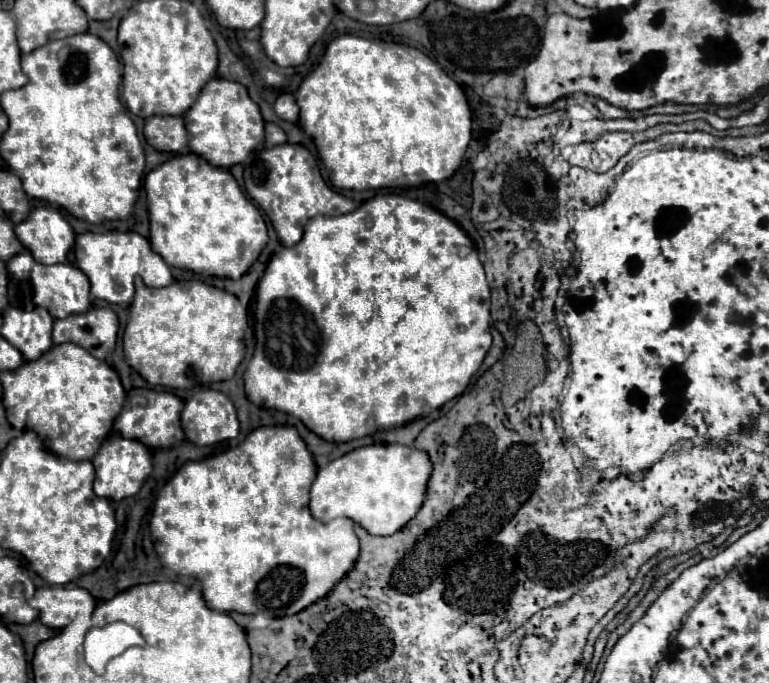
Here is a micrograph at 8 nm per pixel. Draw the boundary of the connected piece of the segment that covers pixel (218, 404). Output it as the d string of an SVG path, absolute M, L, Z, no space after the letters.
M217 390L195 392L181 412L181 424L189 442L211 446L239 434L239 420L233 402Z

